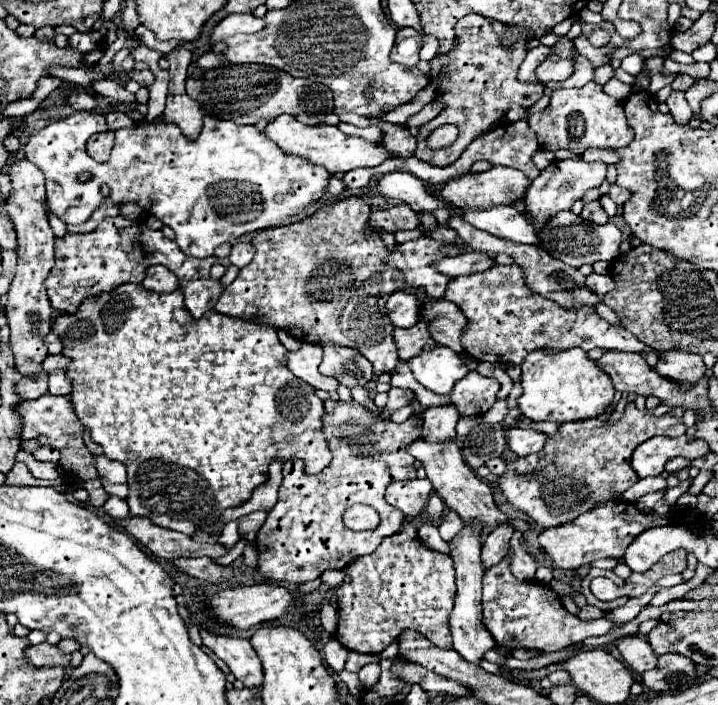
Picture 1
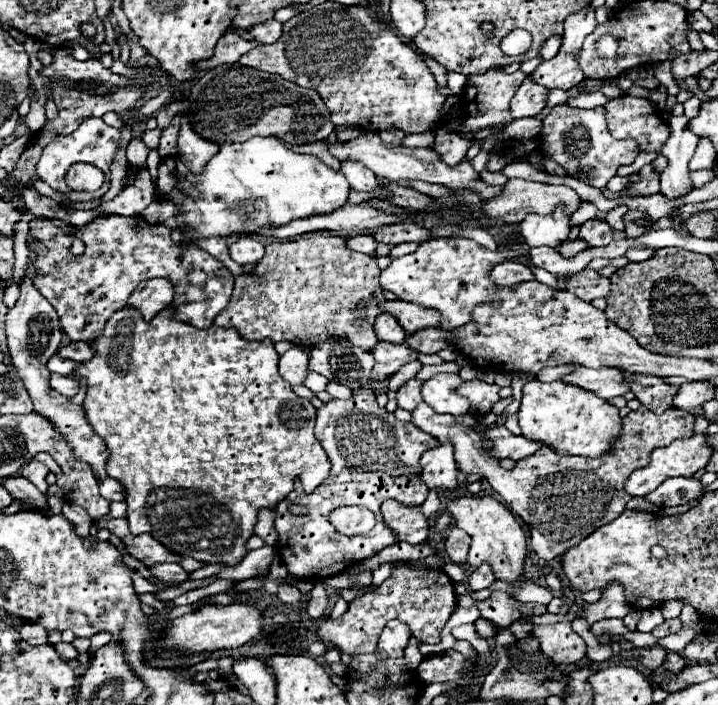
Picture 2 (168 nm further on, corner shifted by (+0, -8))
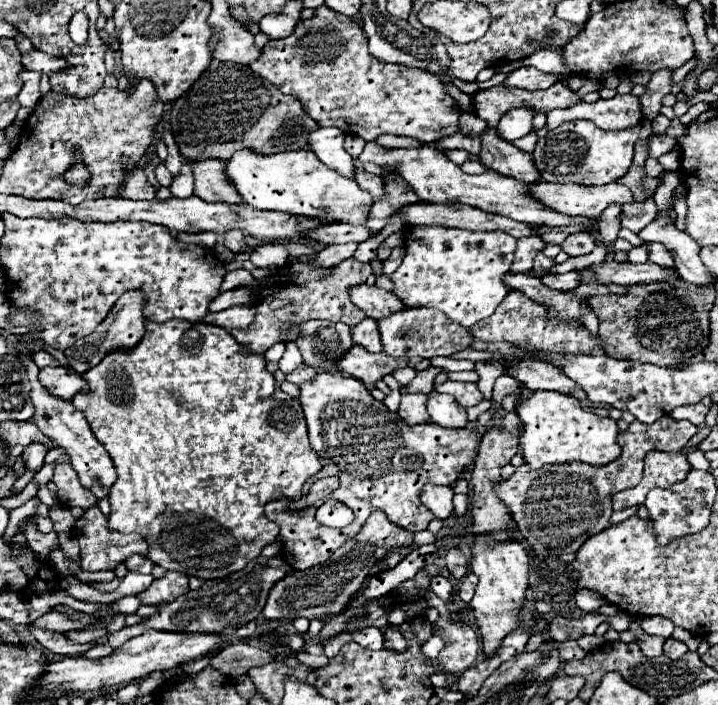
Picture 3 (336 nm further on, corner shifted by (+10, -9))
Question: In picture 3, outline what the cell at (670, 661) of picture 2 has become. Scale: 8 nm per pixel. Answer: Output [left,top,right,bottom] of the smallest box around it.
[663,638,687,660]

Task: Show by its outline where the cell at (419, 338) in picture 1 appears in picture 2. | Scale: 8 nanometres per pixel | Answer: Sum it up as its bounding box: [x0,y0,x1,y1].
[371,343,417,381]

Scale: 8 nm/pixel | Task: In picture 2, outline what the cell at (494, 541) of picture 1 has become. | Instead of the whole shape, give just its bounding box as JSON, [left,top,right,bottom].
[469,565,495,591]

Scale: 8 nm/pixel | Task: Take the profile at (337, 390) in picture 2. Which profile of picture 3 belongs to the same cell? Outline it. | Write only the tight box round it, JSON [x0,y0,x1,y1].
[287,366,317,386]

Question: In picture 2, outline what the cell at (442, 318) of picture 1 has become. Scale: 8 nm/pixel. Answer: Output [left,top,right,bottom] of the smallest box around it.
[379,299,439,333]

